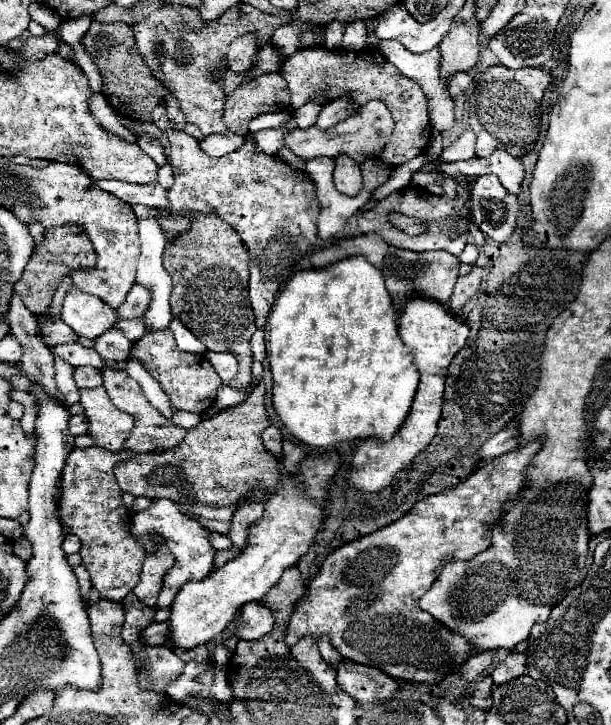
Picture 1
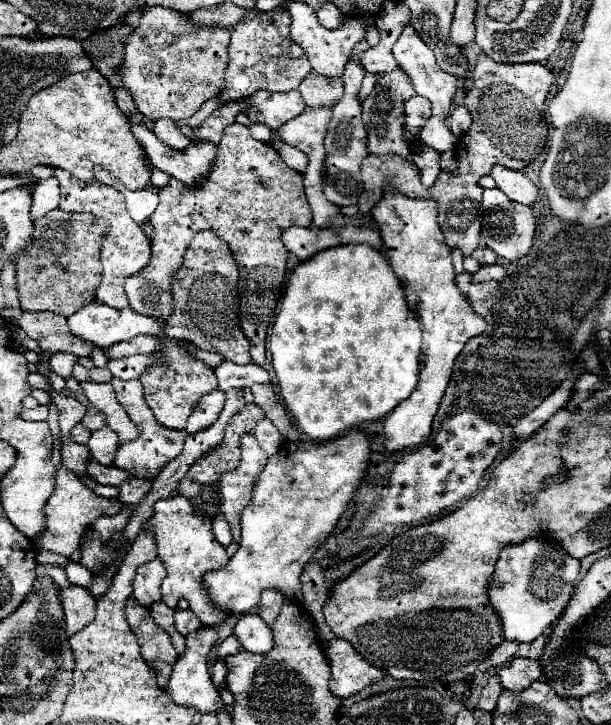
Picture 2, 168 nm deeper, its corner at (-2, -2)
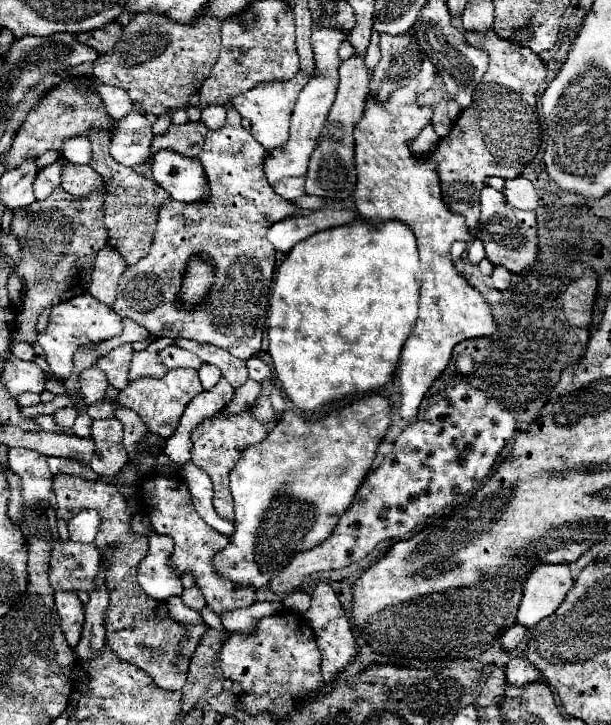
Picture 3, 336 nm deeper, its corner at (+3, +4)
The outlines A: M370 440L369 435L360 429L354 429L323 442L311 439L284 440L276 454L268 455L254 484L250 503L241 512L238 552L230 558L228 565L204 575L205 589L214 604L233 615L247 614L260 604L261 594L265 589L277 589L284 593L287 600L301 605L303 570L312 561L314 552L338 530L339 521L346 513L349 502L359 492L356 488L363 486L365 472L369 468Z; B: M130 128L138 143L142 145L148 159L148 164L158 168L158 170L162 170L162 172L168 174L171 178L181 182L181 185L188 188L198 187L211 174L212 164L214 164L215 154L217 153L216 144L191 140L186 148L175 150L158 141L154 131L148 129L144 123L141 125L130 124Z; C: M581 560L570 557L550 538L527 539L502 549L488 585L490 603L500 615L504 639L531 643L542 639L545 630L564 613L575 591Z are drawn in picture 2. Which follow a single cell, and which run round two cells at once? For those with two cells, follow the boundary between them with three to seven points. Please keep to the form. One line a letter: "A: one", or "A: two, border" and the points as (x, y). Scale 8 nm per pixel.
A: one
B: one
C: one

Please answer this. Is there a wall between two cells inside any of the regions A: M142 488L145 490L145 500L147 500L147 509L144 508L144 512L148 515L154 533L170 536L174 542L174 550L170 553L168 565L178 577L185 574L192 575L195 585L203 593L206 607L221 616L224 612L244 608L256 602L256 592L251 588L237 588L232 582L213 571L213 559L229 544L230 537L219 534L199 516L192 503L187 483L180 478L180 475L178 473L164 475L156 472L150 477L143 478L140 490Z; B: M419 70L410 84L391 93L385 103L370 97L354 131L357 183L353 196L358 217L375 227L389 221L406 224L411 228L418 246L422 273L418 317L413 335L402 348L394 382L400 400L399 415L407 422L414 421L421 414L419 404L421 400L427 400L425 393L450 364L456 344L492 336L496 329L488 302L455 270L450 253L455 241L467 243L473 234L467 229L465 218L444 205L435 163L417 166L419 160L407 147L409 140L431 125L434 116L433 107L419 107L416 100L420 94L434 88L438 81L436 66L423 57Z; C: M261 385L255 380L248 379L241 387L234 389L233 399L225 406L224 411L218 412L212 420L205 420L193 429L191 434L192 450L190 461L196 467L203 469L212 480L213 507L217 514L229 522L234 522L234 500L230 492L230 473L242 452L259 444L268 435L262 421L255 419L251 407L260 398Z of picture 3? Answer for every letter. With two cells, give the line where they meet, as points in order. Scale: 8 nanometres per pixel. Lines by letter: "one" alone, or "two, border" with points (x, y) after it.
A: one
B: one
C: two, border (249, 409), (230, 415), (223, 412)

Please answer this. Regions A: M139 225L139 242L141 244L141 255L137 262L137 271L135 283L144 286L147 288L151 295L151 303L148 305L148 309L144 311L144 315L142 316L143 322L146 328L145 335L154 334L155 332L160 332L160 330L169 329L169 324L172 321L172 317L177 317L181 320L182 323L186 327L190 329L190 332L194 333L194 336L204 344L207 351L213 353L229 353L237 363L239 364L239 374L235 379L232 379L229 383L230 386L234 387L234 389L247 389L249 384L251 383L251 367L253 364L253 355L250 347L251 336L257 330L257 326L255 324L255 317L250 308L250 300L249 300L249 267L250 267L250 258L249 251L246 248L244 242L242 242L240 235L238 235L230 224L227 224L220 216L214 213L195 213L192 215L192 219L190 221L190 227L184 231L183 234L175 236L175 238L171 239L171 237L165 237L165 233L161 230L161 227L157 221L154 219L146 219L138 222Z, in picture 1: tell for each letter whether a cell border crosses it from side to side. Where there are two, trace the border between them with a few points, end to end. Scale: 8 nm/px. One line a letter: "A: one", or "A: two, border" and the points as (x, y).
A: two, border (166, 238), (162, 250), (162, 265), (172, 280), (169, 305), (173, 316)

